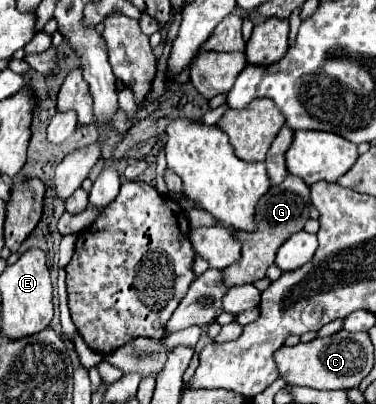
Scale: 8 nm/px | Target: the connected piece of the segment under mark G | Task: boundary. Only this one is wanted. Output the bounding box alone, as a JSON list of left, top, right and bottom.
[224,175,310,285]

